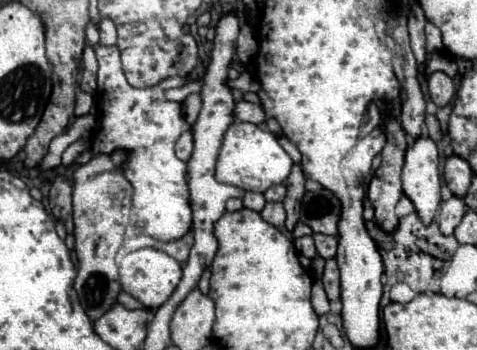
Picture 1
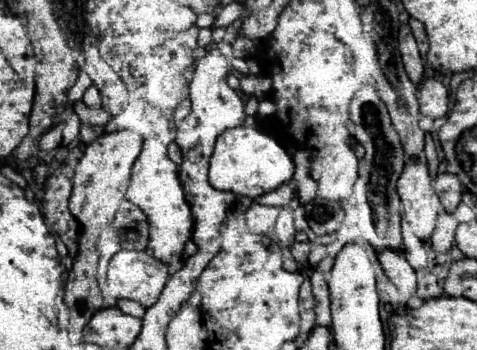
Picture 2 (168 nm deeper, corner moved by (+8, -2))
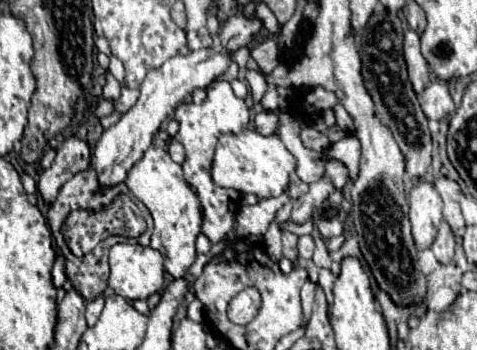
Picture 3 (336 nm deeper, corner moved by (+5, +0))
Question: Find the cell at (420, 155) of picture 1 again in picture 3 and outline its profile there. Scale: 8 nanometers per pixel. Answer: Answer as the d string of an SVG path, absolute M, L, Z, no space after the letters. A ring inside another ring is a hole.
M419 182L409 196L409 218L413 226L413 238L417 244L417 250L425 250L433 244L435 234L441 224L441 208L443 202L433 188L433 184Z

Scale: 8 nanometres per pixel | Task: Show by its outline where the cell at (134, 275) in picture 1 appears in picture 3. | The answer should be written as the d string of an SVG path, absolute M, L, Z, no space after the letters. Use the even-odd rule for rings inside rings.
M115 244L109 250L109 288L127 298L127 300L147 300L151 294L159 292L165 284L165 268L163 268L163 254L149 246L139 246L139 244Z

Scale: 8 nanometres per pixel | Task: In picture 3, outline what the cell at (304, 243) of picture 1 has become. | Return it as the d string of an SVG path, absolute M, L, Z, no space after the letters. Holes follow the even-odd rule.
M299 236L297 250L299 250L299 258L305 258L305 260L309 260L309 258L313 256L313 250L315 250L313 236Z

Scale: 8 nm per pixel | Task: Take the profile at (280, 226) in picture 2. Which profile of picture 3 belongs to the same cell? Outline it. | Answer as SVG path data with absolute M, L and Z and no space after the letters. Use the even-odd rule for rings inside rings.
M283 232L283 256L297 266L297 236L291 232Z

